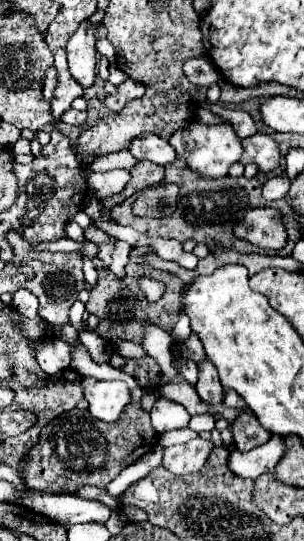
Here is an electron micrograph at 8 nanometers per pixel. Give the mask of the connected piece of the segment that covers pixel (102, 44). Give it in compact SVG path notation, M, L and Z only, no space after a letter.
M99 38L95 46L97 46L97 52L99 52L101 56L105 56L111 64L115 62L115 56L117 56L117 54L115 54L115 48L111 46L111 42L109 42L107 38Z

